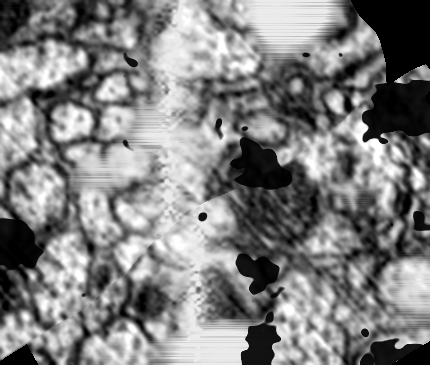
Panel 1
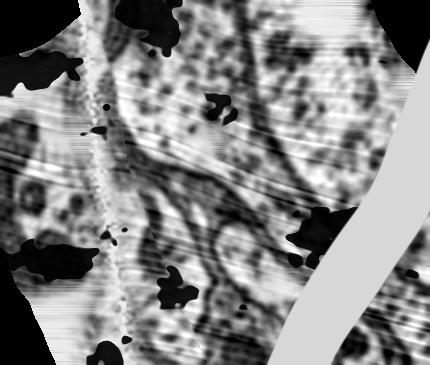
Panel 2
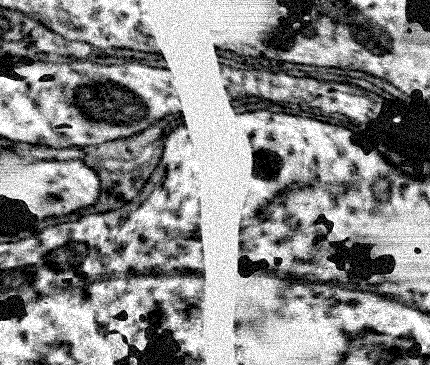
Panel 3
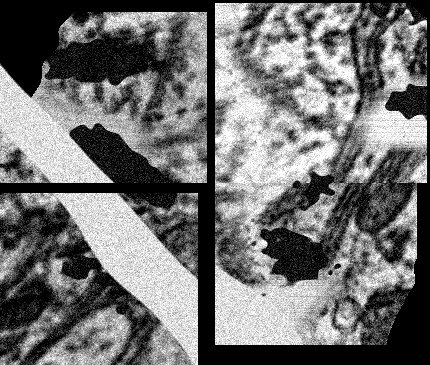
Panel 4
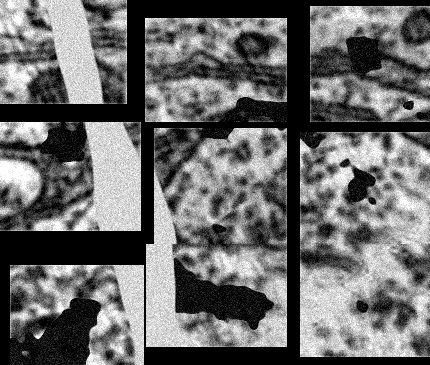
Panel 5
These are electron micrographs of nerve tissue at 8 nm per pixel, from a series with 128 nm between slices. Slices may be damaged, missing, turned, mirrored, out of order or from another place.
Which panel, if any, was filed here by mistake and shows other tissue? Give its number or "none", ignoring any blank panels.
1

